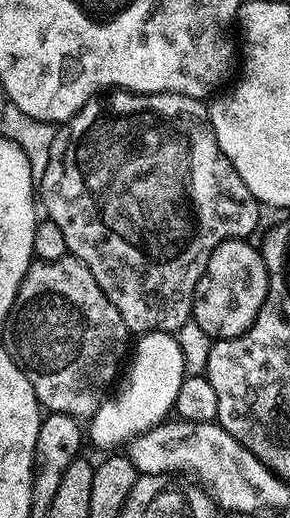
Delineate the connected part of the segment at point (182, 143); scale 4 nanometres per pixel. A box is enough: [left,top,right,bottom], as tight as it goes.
[38,89,262,336]

